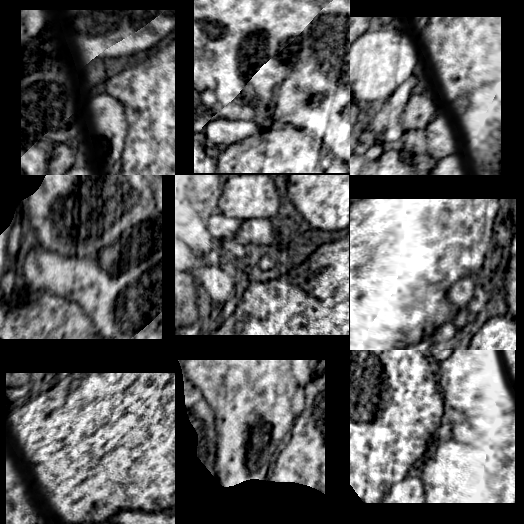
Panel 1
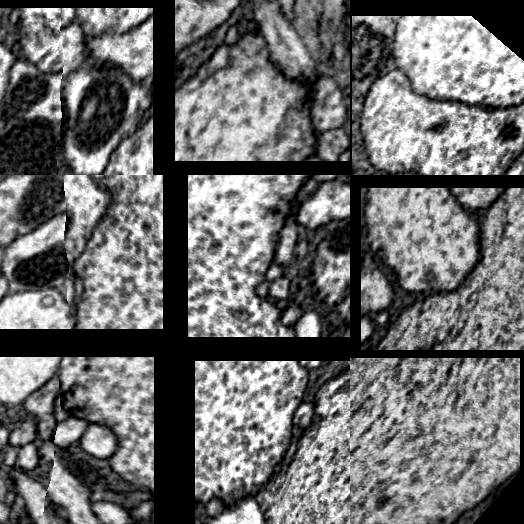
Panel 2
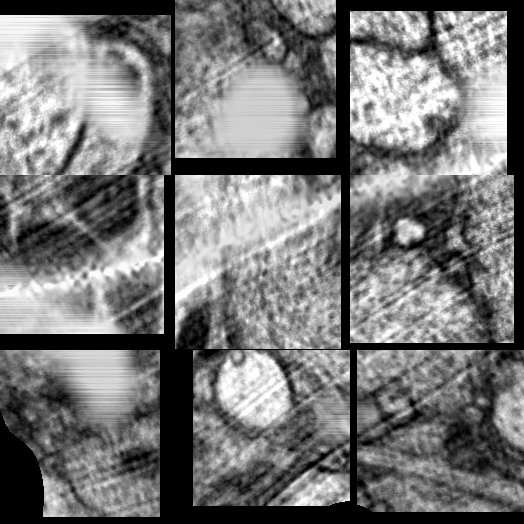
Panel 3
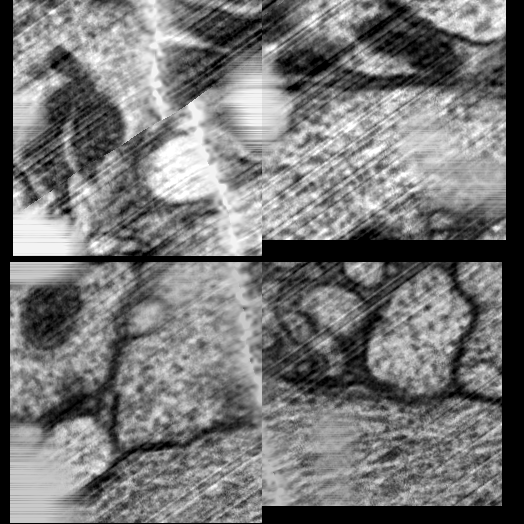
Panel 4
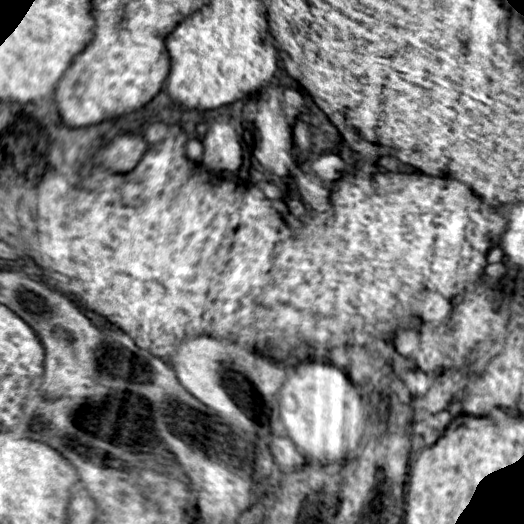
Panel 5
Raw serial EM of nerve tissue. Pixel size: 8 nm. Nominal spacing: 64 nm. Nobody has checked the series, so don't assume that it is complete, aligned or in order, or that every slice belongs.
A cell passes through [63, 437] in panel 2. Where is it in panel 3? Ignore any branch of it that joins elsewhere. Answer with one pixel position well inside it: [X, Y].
[370, 417]

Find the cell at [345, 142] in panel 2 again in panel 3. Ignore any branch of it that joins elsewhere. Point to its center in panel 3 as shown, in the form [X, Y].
[293, 63]

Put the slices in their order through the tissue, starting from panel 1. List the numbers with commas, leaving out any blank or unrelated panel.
1, 4, 5, 3, 2

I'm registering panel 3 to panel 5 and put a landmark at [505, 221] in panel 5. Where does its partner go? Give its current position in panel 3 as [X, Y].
[513, 380]

